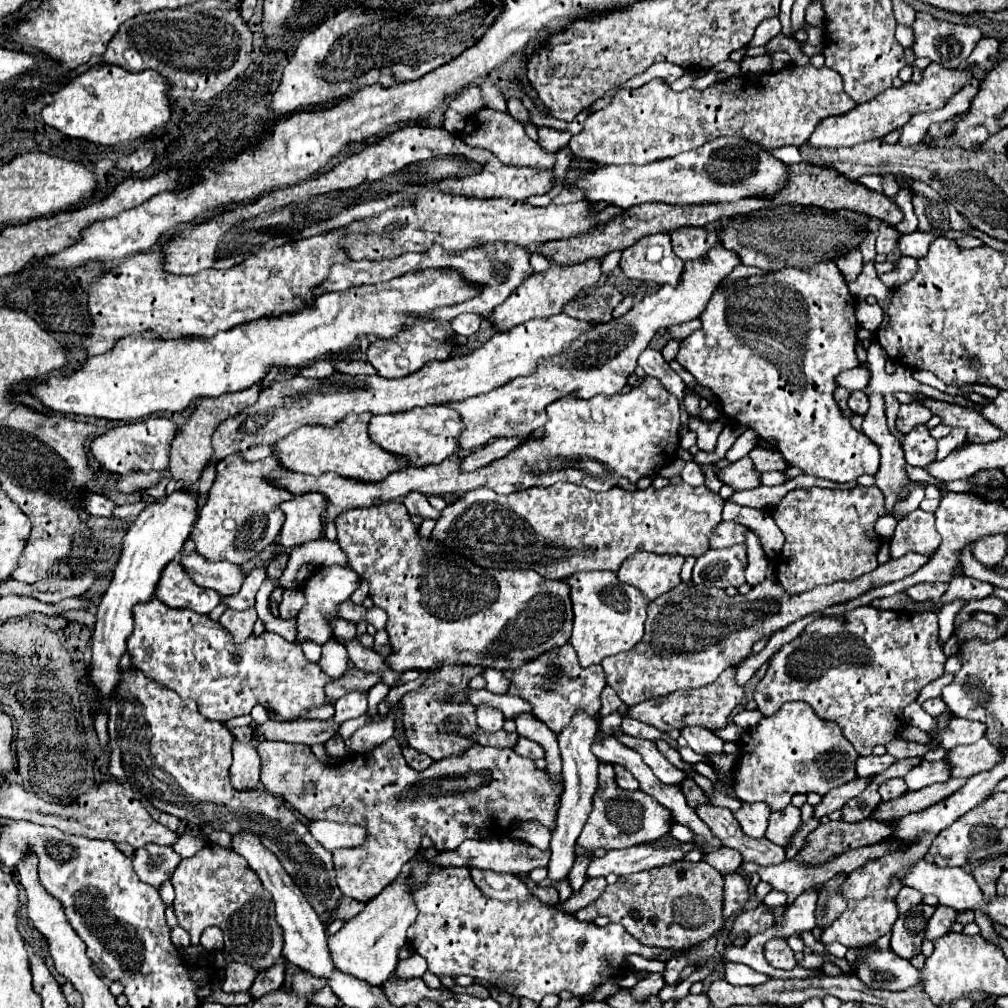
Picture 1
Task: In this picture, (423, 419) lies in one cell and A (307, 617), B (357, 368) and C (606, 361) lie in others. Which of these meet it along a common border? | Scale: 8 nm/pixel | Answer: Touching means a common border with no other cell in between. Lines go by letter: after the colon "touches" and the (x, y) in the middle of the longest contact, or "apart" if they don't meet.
A: apart
B: apart
C: touches (460, 421)

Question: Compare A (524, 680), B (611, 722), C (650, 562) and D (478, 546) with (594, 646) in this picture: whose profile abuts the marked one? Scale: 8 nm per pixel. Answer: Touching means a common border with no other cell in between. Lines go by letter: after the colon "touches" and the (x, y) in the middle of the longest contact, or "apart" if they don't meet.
A: touches (577, 657)
B: apart
C: touches (631, 586)
D: touches (589, 569)

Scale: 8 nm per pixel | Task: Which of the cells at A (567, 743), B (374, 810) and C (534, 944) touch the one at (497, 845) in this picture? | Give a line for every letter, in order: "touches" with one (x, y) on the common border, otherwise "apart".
A: touches (549, 858)
B: touches (473, 839)
C: touches (450, 866)

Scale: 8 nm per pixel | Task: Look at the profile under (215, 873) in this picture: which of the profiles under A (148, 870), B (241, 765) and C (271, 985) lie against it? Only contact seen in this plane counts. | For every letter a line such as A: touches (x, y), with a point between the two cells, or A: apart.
A: touches (176, 868)
B: apart
C: touches (267, 968)

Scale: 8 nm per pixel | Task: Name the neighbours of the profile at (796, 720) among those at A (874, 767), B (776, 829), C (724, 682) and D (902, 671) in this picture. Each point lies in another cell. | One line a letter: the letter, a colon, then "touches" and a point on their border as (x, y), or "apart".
A: touches (855, 766)
B: touches (781, 809)
C: apart
D: touches (821, 718)

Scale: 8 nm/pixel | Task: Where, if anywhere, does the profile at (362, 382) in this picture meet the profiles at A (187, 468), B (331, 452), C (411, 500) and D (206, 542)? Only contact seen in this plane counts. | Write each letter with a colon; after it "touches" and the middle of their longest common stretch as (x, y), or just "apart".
A: touches (222, 422)
B: touches (318, 424)
C: apart
D: touches (243, 459)

